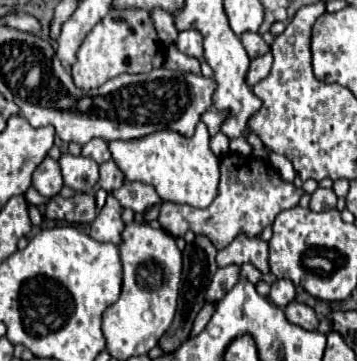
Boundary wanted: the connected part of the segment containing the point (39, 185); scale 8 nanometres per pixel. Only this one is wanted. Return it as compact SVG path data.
M47 156L35 170L33 174L33 188L45 196L45 198L53 198L55 194L61 192L63 188L63 180L61 180L61 168L57 164L57 160L53 160L51 156Z

